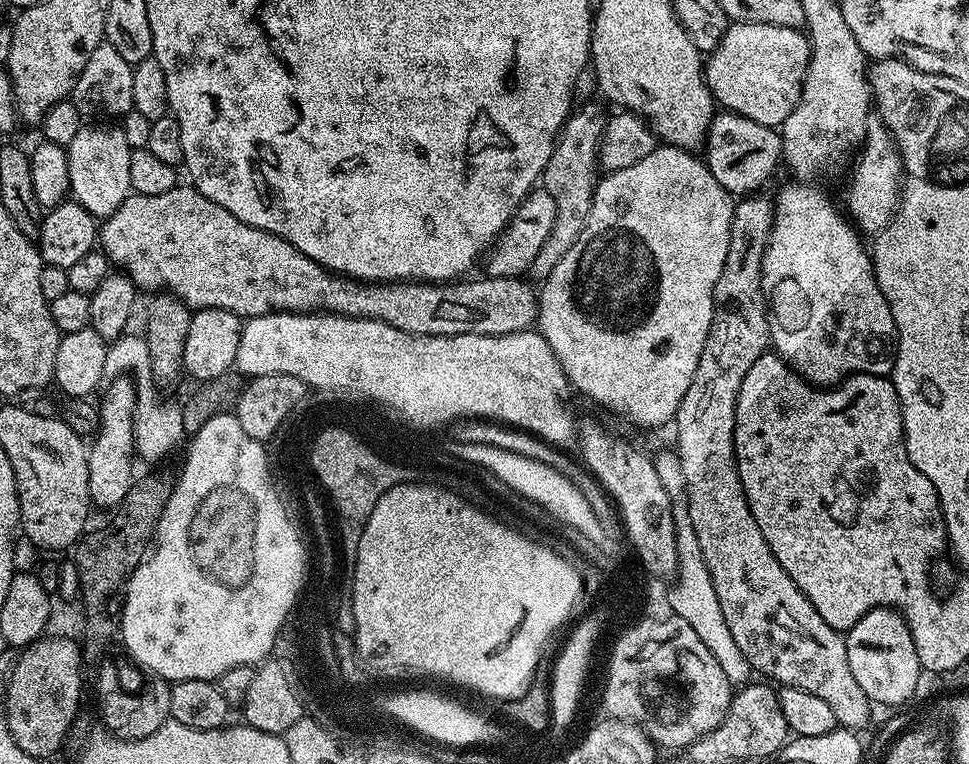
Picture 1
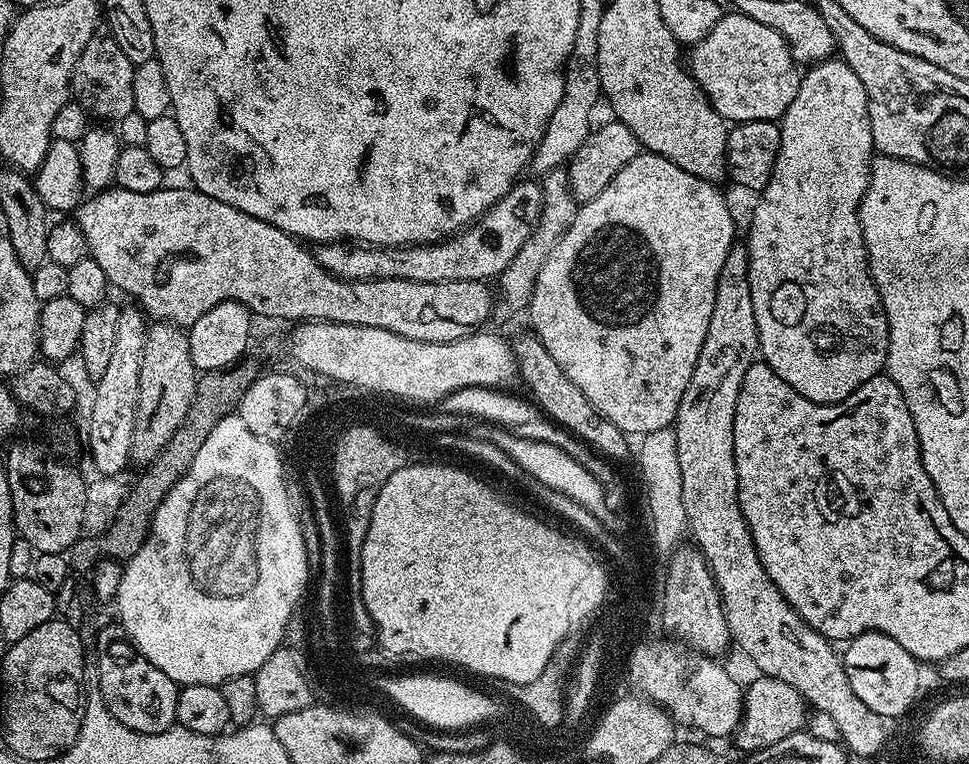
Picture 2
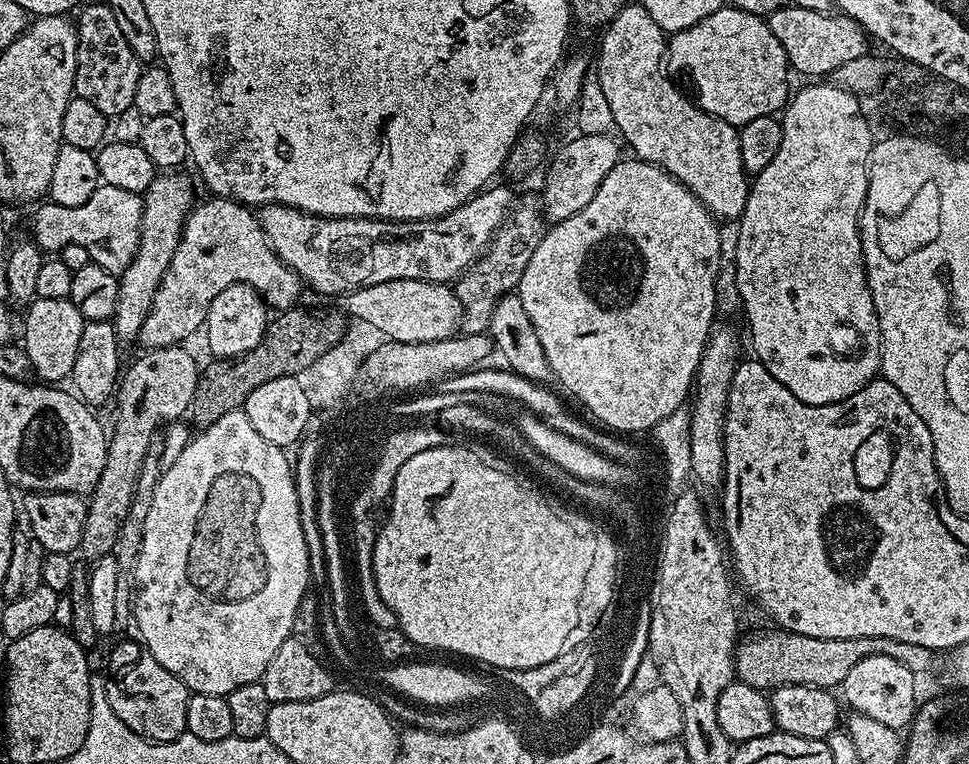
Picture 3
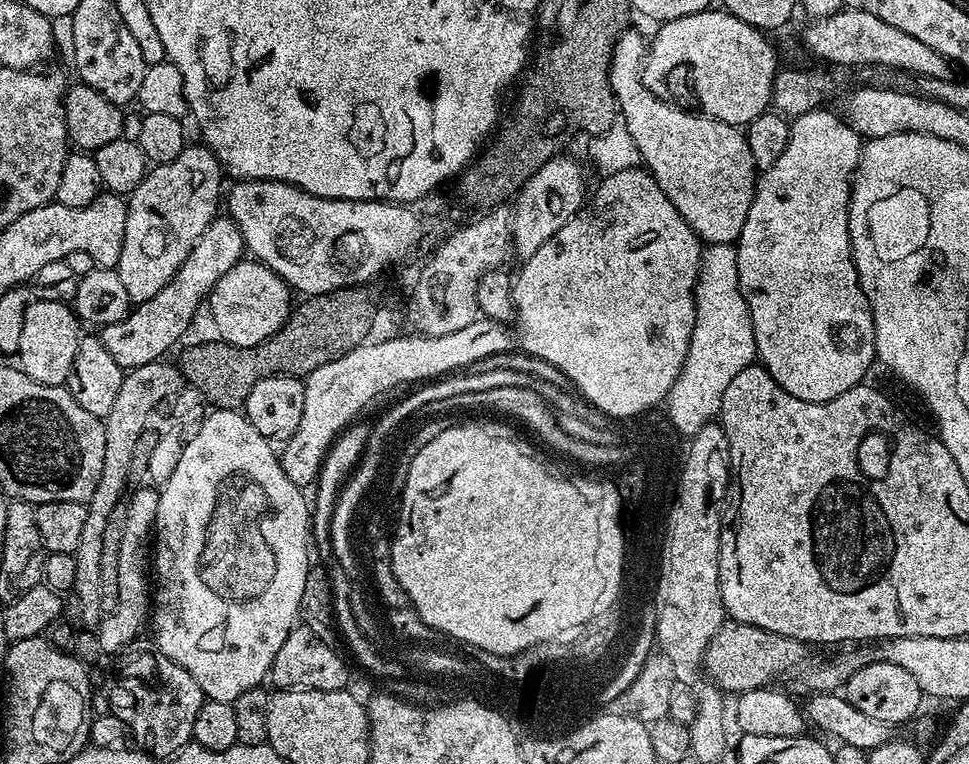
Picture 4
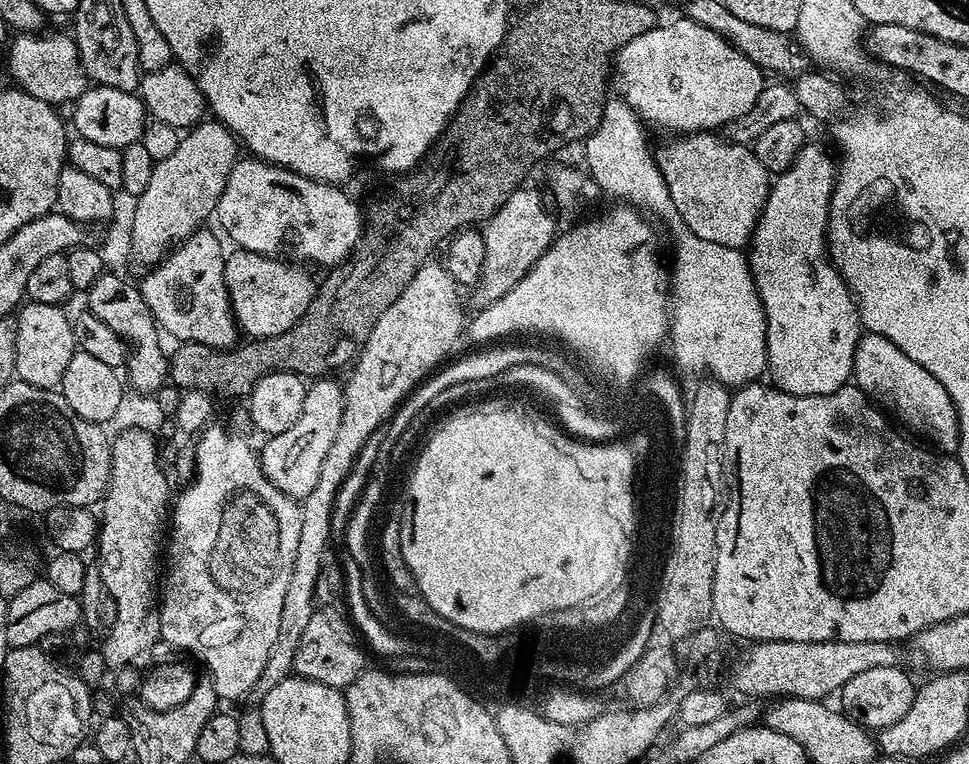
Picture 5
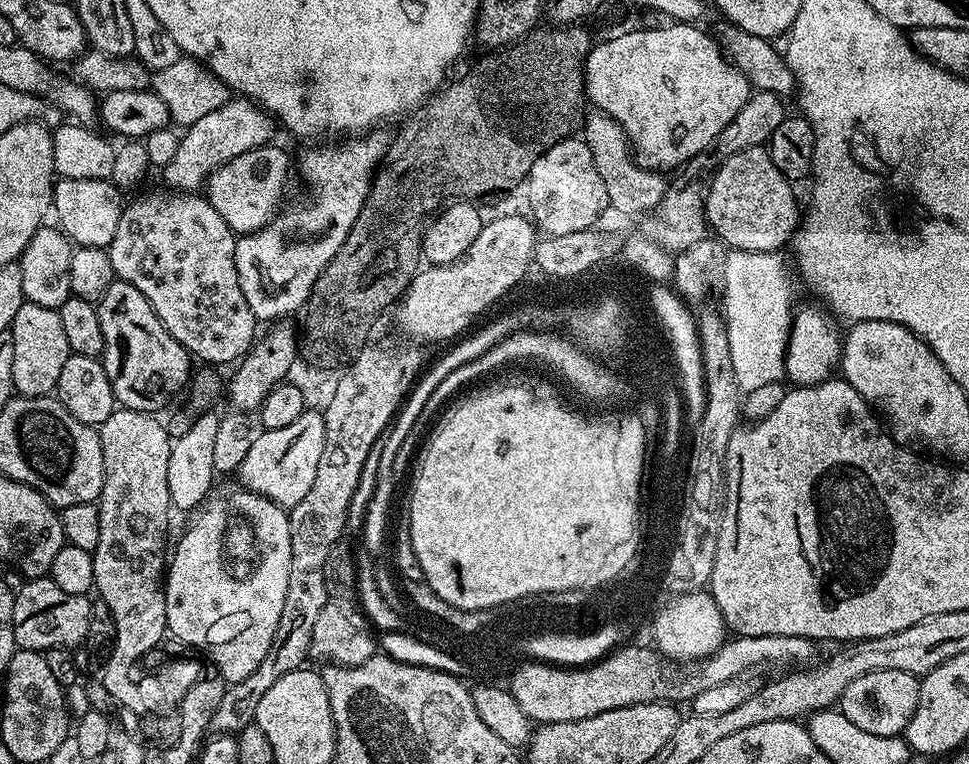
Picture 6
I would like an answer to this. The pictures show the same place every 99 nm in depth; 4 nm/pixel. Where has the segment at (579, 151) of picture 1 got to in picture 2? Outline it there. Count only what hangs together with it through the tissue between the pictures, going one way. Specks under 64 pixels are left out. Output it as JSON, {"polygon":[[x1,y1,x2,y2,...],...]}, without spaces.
{"polygon":[[563,167,555,168,553,172,549,172,543,177,542,191,544,197,542,198,542,206,538,213,538,223,533,227,530,238,526,238,526,242,522,242,522,250,518,250,518,254,514,254,514,260,506,266,504,272,498,277,500,296,498,292,498,299,494,304,495,319,508,320,515,312,520,312,523,308,525,311,531,305,534,286,538,282,538,270,542,270,542,262,546,260,550,254,550,250,560,241,562,234,570,226,570,222,574,222,574,218,576,217,578,201,573,198,572,190,568,187,568,174]]}

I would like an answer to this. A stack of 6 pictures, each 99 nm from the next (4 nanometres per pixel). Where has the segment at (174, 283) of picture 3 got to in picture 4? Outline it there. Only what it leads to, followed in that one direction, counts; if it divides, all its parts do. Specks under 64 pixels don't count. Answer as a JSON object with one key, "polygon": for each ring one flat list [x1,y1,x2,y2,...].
{"polygon":[[217,218,202,234,202,238,192,248,178,274,154,298,145,304,135,305,123,320,103,325,98,335,102,346,118,362,118,366,131,370,146,366,155,360,164,360,167,352,184,336,184,331,192,324,196,311,207,301,209,292,245,255,244,239,238,226,230,218]]}

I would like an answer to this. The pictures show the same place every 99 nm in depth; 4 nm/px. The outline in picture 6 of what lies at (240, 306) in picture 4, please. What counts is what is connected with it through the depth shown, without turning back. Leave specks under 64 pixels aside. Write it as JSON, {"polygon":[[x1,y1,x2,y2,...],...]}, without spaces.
{"polygon":[[380,131,357,135,357,140,348,140,337,148,305,147,308,149,301,154,300,164,298,160,298,172,300,168,308,187,308,201,297,208,285,207,257,232,237,235,234,266,238,270,238,286,242,286,242,294,246,294,246,303,257,321,280,322,283,316,299,313,307,305,318,274,326,270,330,258,346,242,346,234,350,234,372,188,374,173,385,159,388,136]]}

